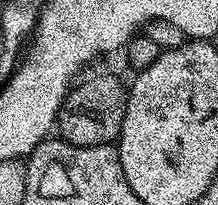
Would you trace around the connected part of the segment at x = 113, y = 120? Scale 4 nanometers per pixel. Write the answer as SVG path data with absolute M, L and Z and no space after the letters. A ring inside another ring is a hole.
M93 76L90 80L84 80L82 79L66 97L61 113L57 115L55 121L56 131L60 139L75 146L113 144L121 135L125 117L126 81L121 81L117 76Z

